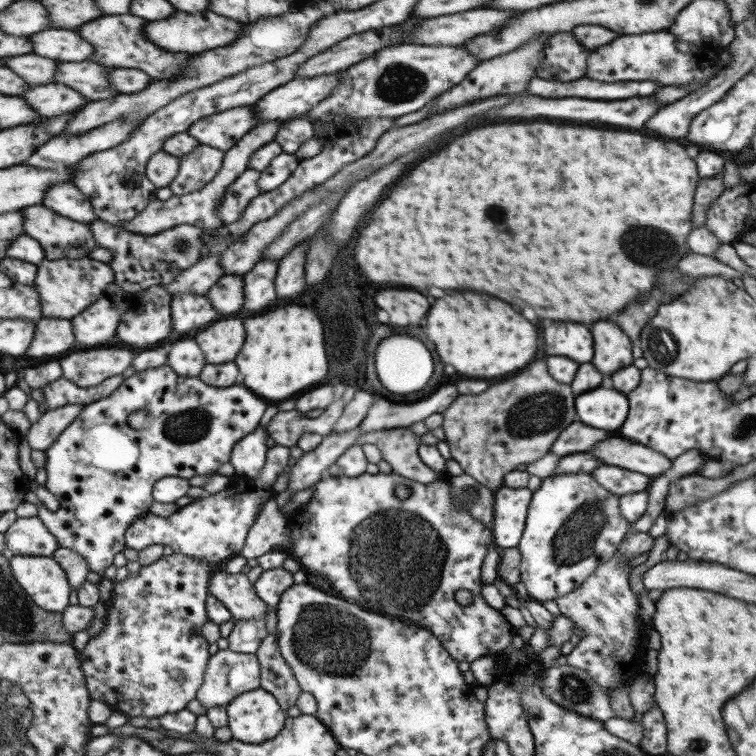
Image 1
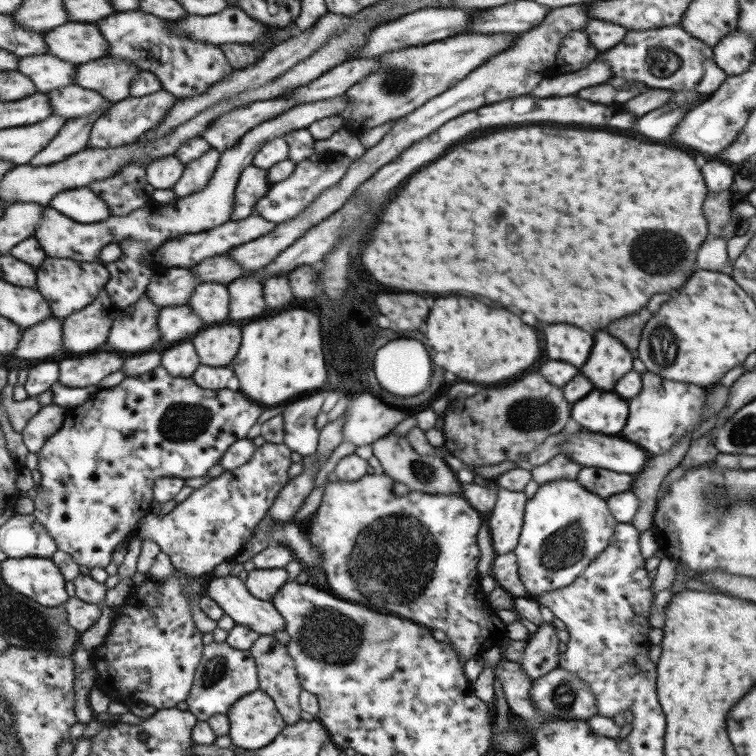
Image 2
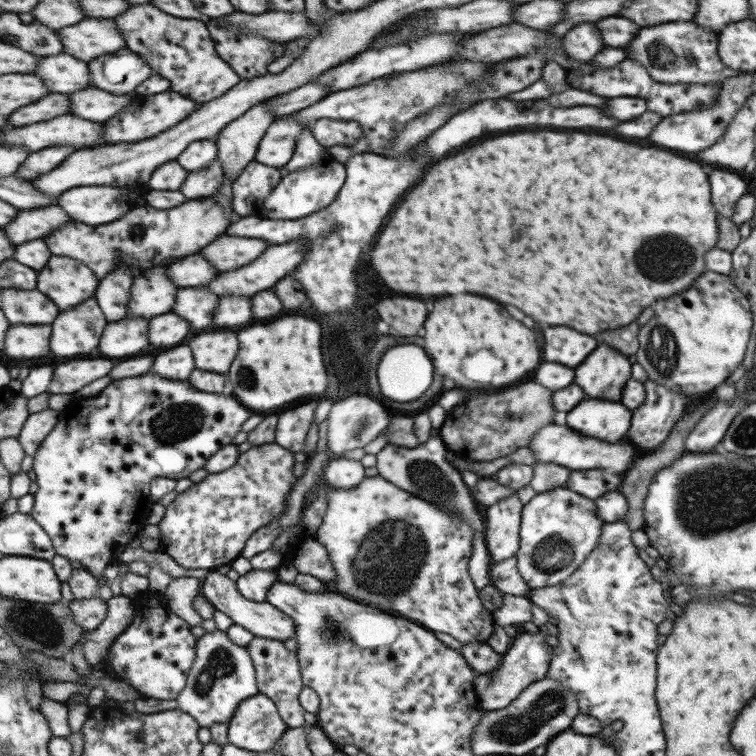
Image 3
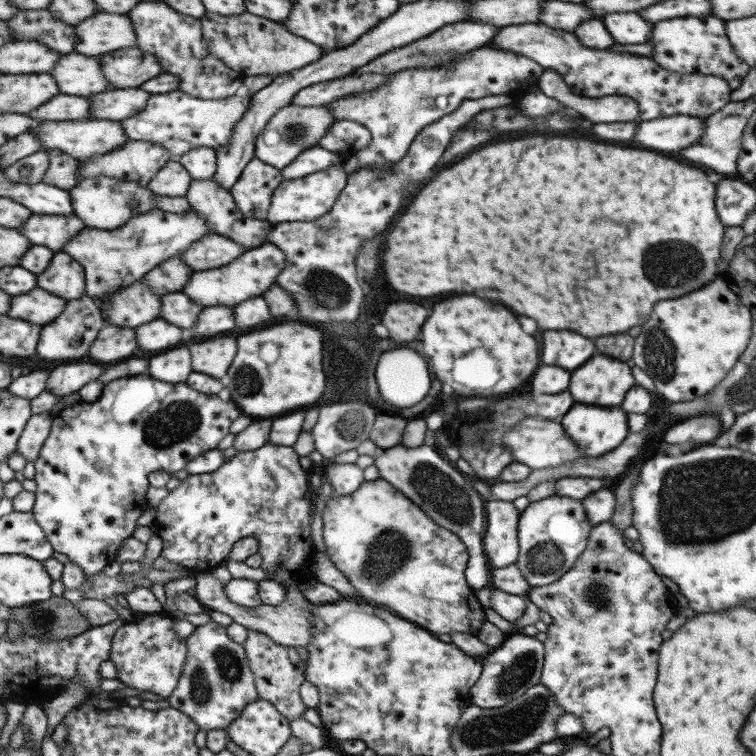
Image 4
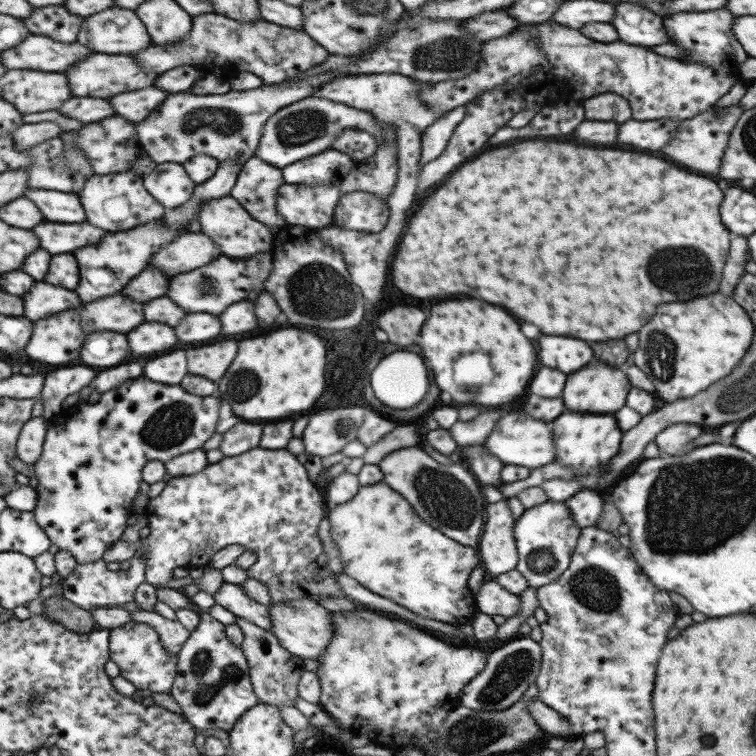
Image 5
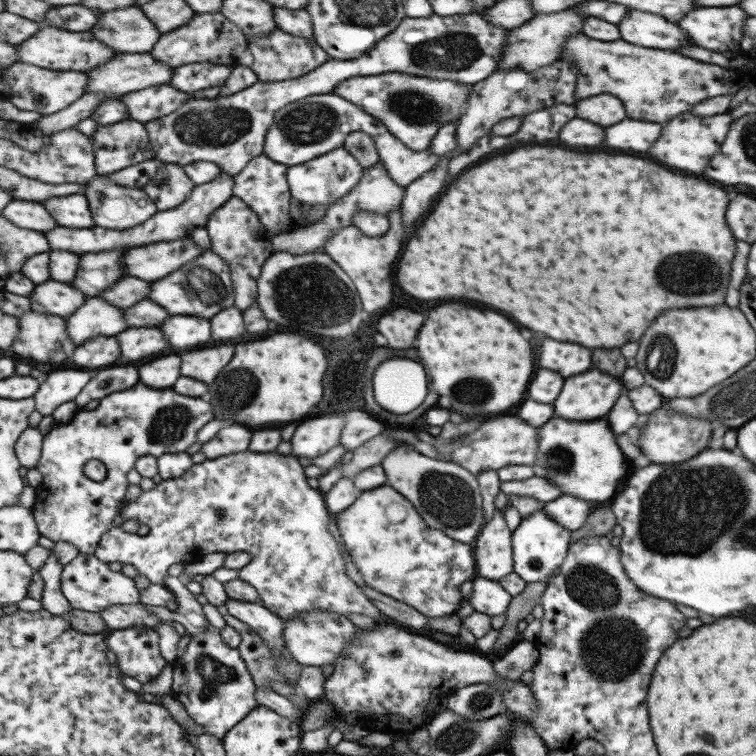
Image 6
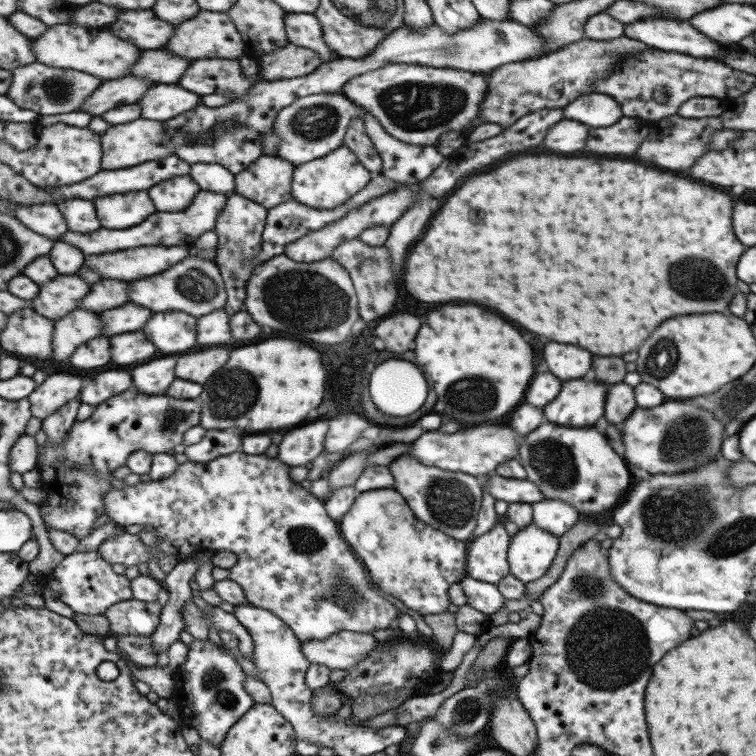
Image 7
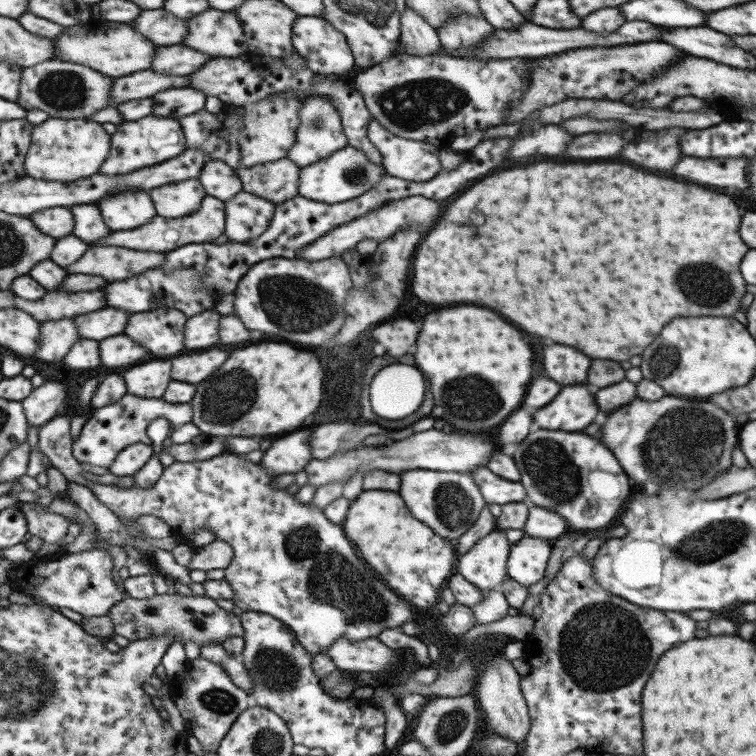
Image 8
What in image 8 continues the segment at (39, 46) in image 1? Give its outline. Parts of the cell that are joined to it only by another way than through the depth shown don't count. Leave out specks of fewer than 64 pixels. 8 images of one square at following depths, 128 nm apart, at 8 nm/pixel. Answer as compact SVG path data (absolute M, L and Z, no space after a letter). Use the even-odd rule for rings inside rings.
M143 10L133 22L133 30L157 46L171 46L182 42L187 22L163 10Z

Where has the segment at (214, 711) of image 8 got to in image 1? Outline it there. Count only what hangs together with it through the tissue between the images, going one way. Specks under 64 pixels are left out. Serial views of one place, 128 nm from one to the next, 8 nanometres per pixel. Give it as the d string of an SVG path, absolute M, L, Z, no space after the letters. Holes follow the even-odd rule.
M227 648L218 650L208 658L203 673L203 682L195 694L206 710L216 706L226 706L238 694L259 688L260 670L255 653L239 653Z

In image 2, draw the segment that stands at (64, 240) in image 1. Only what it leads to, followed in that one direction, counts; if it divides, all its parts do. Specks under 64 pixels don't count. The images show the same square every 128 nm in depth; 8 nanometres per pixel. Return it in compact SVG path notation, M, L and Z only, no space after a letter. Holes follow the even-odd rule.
M347 93L335 98L327 98L323 102L301 104L292 106L289 110L278 114L270 121L265 121L251 128L231 148L219 153L217 166L212 177L207 181L201 191L188 194L184 197L171 197L167 202L157 201L152 198L143 205L143 208L130 212L125 216L110 216L105 220L93 224L79 224L70 218L58 213L49 207L42 210L39 226L35 228L33 236L37 238L41 250L47 257L69 258L79 262L101 263L98 258L101 248L117 241L151 241L161 244L171 239L177 239L186 234L205 232L222 225L230 220L234 188L241 171L253 164L254 154L272 138L282 136L295 130L307 129L312 122L331 115L341 115L344 108L348 107Z

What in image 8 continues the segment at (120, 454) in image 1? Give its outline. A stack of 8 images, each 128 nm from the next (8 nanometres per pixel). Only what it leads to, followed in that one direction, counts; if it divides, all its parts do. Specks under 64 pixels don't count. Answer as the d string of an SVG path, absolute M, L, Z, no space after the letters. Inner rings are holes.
M125 393L118 401L107 403L107 406L91 409L87 420L82 425L77 439L72 442L70 451L73 458L89 466L101 466L106 469L111 466L118 452L135 442L142 442L151 446L151 440L145 433L151 420L165 418L169 423L169 430L173 431L191 420L191 406L187 403L163 402L161 398L143 398Z

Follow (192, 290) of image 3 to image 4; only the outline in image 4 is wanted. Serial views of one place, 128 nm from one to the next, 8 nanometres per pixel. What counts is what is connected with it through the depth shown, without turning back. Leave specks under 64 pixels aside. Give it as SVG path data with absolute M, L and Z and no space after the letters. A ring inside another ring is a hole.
M175 291L161 295L160 308L159 318L167 320L183 330L189 330L195 324L194 320L197 320L198 314L204 306L191 300L181 291Z

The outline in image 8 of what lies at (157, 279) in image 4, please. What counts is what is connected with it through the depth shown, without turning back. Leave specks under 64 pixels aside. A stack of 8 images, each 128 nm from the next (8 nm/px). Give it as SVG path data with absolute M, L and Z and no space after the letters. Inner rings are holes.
M97 288L93 292L77 292L77 294L49 292L35 302L27 302L18 296L14 298L15 308L31 314L37 322L61 320L61 318L71 318L77 314L87 314L91 310L104 306L103 302L105 302L103 288Z

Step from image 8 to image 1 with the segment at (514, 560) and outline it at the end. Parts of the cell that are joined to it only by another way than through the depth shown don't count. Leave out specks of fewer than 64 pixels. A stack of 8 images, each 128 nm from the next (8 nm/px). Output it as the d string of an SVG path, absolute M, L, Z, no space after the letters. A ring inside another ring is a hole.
M589 473L559 474L541 479L541 485L531 494L523 533L516 547L520 552L520 581L529 598L542 602L569 594L582 584L597 566L611 558L627 532L629 523L619 514L617 496L601 488Z

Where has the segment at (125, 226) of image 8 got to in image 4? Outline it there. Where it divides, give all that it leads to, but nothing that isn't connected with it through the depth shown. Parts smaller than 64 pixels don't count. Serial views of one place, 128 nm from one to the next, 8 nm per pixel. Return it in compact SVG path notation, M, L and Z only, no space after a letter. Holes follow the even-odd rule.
M91 178L81 179L75 186L66 190L73 214L89 228L101 228L101 230L113 230L119 228L123 222L133 218L135 214L143 214L153 208L153 194L148 188L141 188L128 180L116 178Z

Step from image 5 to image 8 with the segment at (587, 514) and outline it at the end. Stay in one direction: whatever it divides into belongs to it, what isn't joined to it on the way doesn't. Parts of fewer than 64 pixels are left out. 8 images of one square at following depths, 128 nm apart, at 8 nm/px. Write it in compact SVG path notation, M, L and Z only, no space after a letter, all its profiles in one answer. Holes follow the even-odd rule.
M529 505L522 531L531 538L541 538L551 542L568 532L565 519L560 514L533 505Z

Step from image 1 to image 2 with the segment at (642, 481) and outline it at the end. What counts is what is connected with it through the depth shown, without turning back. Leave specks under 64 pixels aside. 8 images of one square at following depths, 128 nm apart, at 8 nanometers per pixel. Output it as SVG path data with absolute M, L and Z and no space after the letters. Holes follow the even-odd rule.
M581 467L575 478L583 490L595 493L599 498L607 499L617 493L631 489L634 475L619 474L595 467Z

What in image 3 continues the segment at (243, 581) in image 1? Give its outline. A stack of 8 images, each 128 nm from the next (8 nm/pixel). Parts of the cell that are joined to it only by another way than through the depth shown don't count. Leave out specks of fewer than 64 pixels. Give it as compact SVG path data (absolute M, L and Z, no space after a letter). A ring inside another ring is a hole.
M211 570L201 584L201 594L203 598L213 606L215 611L222 612L231 619L232 624L236 624L248 630L253 636L268 638L283 642L287 638L294 638L294 624L287 615L280 612L271 604L265 602L253 602L247 600L238 593L236 582L230 580L226 575Z

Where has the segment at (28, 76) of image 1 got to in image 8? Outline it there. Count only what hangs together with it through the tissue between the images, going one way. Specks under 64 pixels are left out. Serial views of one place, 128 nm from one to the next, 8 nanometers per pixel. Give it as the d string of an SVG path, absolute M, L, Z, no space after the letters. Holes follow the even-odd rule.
M182 43L177 46L161 46L151 60L149 70L157 74L171 74L171 76L185 76L195 72L212 58L197 52Z

